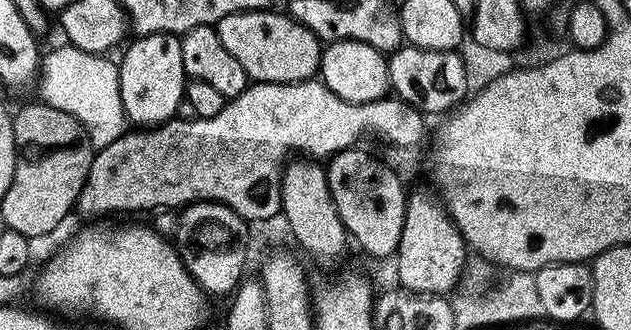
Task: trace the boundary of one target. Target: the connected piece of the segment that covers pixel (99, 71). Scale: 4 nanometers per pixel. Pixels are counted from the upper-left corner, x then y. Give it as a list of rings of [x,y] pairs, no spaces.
[[[62,46],[56,52],[42,57],[41,71],[37,77],[37,89],[42,103],[57,110],[65,110],[77,122],[83,124],[86,139],[90,140],[92,149],[98,150],[117,142],[125,135],[129,121],[121,102],[119,85],[119,66],[113,59],[97,52],[86,52],[80,48]]]

